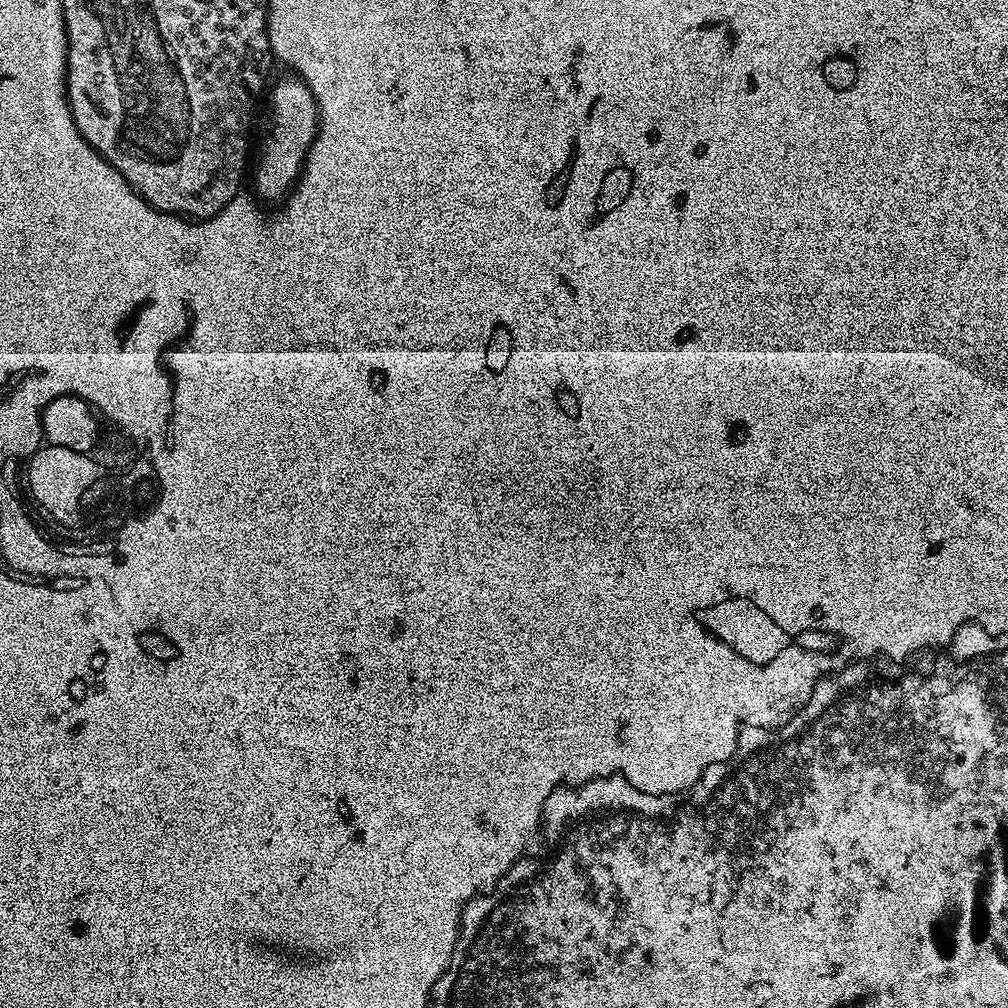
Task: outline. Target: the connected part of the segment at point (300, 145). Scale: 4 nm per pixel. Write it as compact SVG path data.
M280 80L276 85L273 83L270 88L272 125L268 128L268 137L260 148L260 161L256 164L256 188L268 200L279 201L295 185L300 178L300 169L308 158L310 146L316 140L318 131L316 99L303 83L295 83Z

